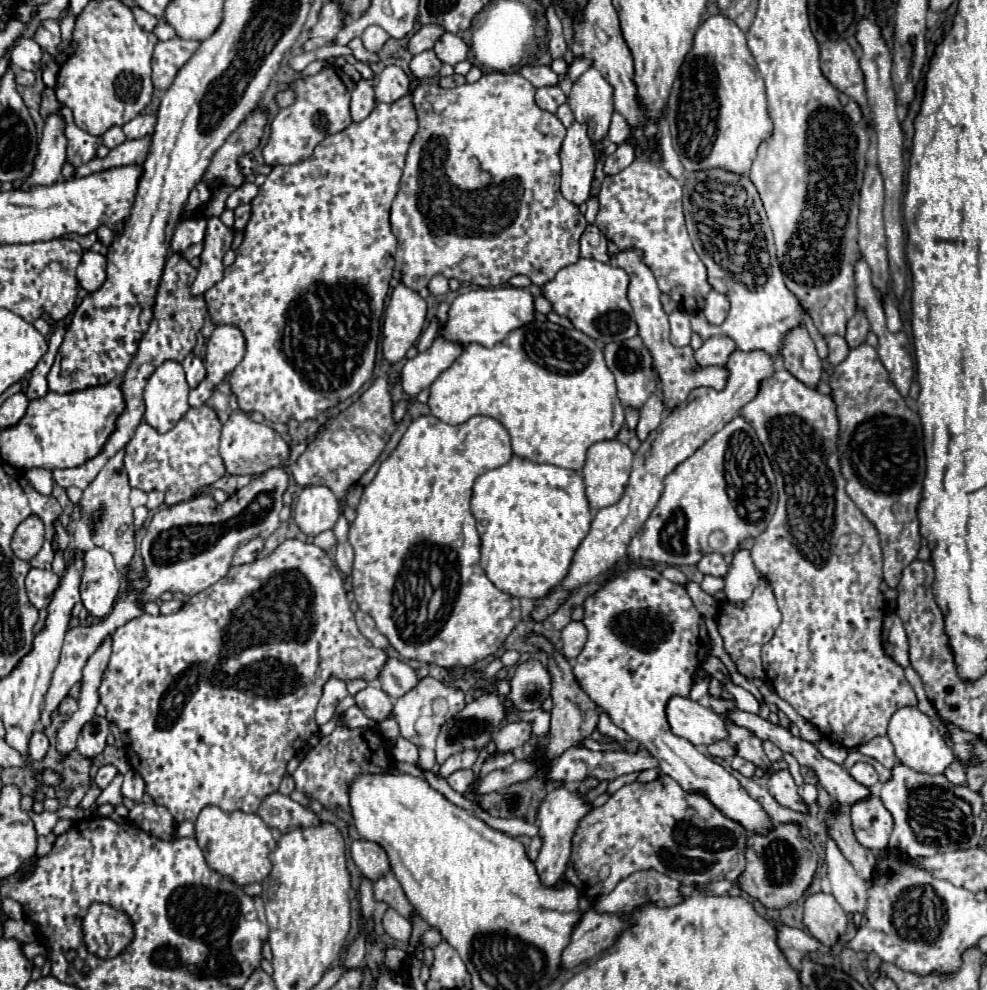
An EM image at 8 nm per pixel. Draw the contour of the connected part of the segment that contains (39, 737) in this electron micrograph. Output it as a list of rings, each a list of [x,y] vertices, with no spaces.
[[[40,729],[34,731],[34,735],[30,739],[28,753],[30,753],[30,759],[34,759],[34,761],[42,761],[46,757],[46,753],[48,753],[48,737]]]

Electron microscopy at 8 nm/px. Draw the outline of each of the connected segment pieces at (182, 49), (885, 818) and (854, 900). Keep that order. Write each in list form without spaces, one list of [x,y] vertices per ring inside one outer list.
[[[174,37],[170,41],[158,41],[152,53],[152,81],[158,89],[168,89],[182,65],[188,63],[192,53],[196,53],[200,41],[186,41]]]
[[[874,793],[864,801],[852,805],[852,827],[860,845],[872,851],[884,851],[892,831],[892,815]]]
[[[826,841],[826,865],[828,865],[828,879],[832,883],[832,895],[842,905],[846,913],[862,913],[866,909],[866,893],[868,881],[860,879],[852,865],[840,853],[836,841]]]

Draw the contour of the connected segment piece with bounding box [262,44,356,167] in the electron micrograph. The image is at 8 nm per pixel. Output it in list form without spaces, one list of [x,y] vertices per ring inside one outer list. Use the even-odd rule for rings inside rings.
[[[330,44],[316,51],[304,53],[299,56],[291,57],[288,65],[296,74],[292,81],[292,89],[296,93],[296,99],[290,107],[280,109],[280,113],[276,115],[276,119],[270,125],[270,139],[266,143],[266,147],[262,149],[264,161],[268,165],[294,165],[300,163],[304,159],[308,159],[314,151],[314,147],[332,133],[338,133],[342,129],[346,129],[352,119],[350,119],[350,95],[352,89],[356,87],[356,83],[336,65],[328,65],[324,67],[320,73],[316,73],[314,77],[304,77],[300,75],[308,63],[314,60],[327,59],[329,57],[338,57],[340,55],[352,55],[352,51],[348,45]]]

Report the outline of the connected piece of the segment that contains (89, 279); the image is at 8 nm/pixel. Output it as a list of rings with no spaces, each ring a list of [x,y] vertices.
[[[86,251],[78,265],[78,281],[88,293],[100,289],[100,285],[106,281],[106,257],[94,251]]]

